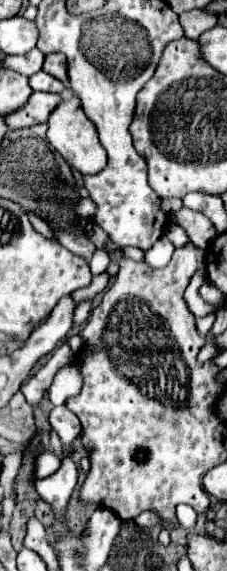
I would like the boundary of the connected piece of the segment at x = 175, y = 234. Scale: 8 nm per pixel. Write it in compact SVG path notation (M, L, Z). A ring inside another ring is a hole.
M171 226L165 233L164 236L168 238L175 247L184 246L188 243L188 234L179 226Z

